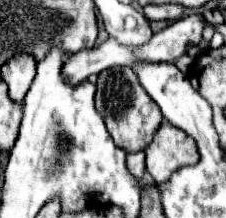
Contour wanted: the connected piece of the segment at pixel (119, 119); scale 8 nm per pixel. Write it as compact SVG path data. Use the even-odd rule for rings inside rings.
M120 67L116 73L102 71L98 75L96 109L102 115L114 143L128 153L144 151L146 145L152 141L152 135L158 131L162 123L162 113L158 111L158 105L146 95L134 69L130 67Z

